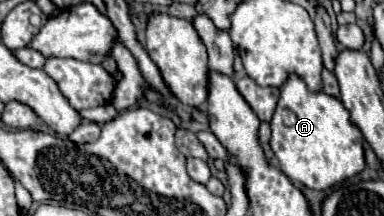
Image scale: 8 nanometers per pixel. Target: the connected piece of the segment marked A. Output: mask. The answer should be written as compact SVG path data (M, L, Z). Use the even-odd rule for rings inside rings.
M288 74L280 86L280 98L276 112L270 120L272 138L270 148L280 162L280 170L298 184L316 190L328 190L364 170L362 132L352 122L348 108L326 92L310 92L298 74Z

